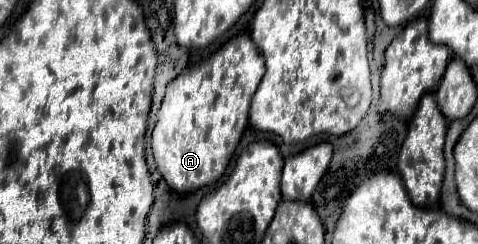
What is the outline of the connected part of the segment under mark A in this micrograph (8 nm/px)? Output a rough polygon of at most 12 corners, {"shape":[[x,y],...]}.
{"shape":[[238,35],[166,89],[152,149],[176,193],[216,183],[264,59]]}

